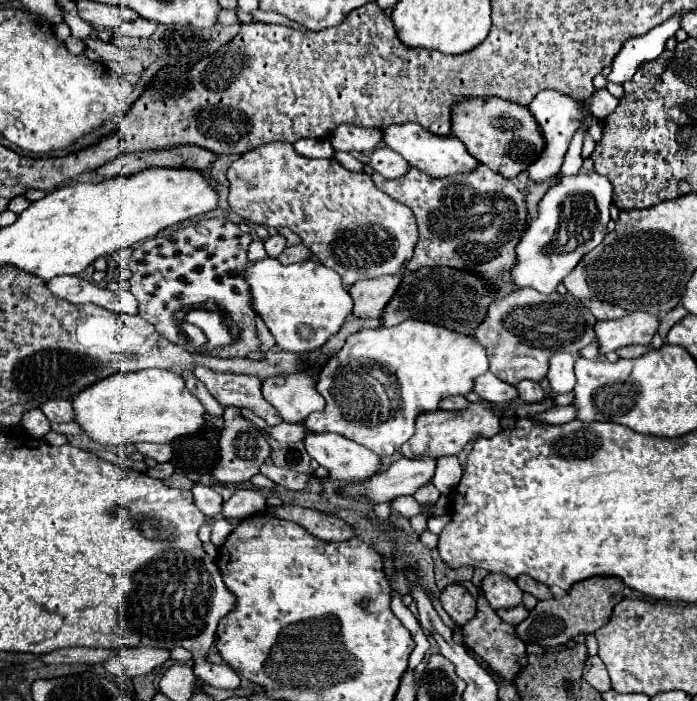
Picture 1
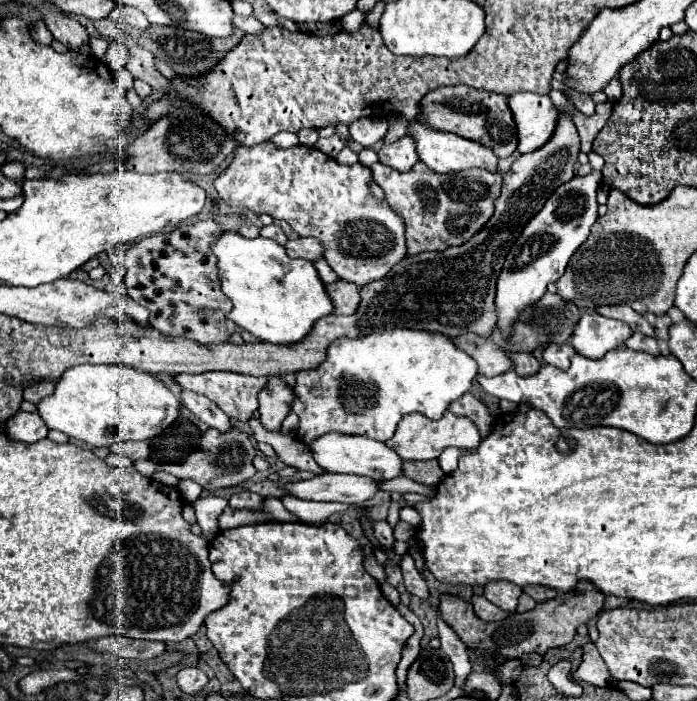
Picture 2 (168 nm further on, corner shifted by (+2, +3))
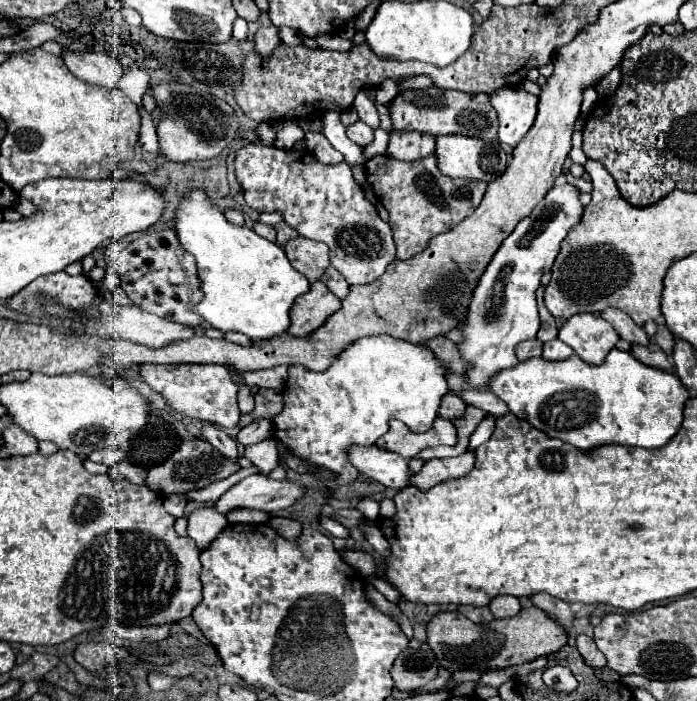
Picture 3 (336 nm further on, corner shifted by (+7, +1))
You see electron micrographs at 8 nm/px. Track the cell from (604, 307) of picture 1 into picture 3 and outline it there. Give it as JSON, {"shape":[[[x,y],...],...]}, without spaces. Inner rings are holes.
{"shape":[[[607,308],[605,312],[601,312],[601,318],[605,318],[623,340],[627,340],[631,344],[639,344],[639,346],[649,344],[649,336],[645,334],[645,330],[641,326],[637,326],[625,312],[621,312],[617,308]]]}

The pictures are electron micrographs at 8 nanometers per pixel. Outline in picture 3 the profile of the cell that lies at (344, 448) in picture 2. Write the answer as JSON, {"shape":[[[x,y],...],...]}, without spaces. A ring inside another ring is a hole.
{"shape":[[[353,446],[349,450],[351,464],[367,474],[371,480],[381,482],[385,488],[401,490],[411,484],[409,464],[403,456],[377,446]]]}

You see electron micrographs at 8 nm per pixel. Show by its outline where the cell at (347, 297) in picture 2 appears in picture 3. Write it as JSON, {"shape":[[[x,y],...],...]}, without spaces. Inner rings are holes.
{"shape":[[[313,282],[305,296],[297,298],[293,304],[293,324],[289,324],[289,332],[297,338],[307,338],[315,332],[333,312],[341,308],[341,302],[323,282]]]}

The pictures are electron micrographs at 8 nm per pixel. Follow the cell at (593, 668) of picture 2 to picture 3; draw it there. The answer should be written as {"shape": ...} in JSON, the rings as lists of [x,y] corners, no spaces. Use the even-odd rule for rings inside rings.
{"shape":[[[581,634],[581,636],[577,636],[575,646],[577,646],[579,654],[583,656],[583,660],[585,660],[589,666],[605,666],[605,664],[607,664],[607,660],[605,660],[603,652],[599,652],[599,650],[597,650],[597,646],[595,646],[593,638],[589,638],[589,636]]]}

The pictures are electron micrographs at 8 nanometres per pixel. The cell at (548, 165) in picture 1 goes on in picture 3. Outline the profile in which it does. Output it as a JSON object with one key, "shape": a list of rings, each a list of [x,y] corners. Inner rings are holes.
{"shape":[[[519,86],[503,88],[491,94],[491,106],[499,118],[499,142],[517,146],[529,132],[537,116],[537,96]]]}

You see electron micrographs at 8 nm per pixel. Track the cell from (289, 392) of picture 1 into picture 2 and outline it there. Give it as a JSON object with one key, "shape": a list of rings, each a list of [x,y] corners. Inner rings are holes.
{"shape":[[[272,376],[260,392],[260,422],[266,430],[278,430],[294,404],[294,388],[284,378]]]}

